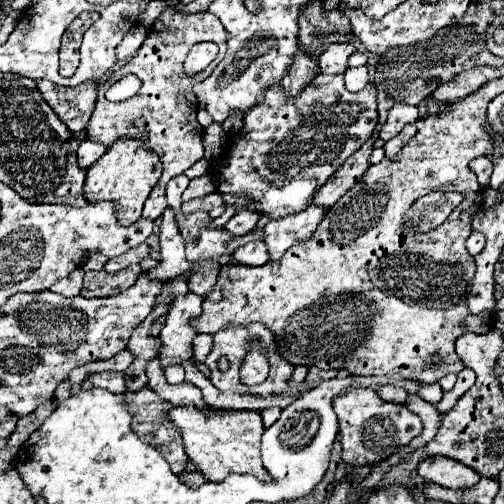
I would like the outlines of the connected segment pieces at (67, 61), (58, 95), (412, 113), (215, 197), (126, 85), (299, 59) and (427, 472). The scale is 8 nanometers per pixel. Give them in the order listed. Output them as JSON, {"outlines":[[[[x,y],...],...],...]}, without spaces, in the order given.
{"outlines":[[[[83,12],[79,18],[75,18],[69,28],[65,30],[63,38],[61,38],[61,48],[59,48],[59,56],[61,56],[61,66],[59,66],[59,74],[69,78],[75,74],[77,66],[79,66],[79,46],[81,46],[81,38],[85,34],[85,30],[99,18],[99,12]]],[[[39,80],[37,90],[71,132],[85,130],[97,96],[95,82],[83,82],[73,88],[63,88],[47,80]]],[[[395,104],[395,108],[391,108],[391,114],[387,118],[387,124],[381,130],[381,140],[387,142],[393,136],[397,136],[405,124],[415,124],[421,118],[419,108],[417,106],[409,106],[409,104]]],[[[213,192],[213,194],[207,194],[203,198],[195,198],[195,200],[189,200],[189,202],[183,202],[183,212],[189,214],[189,212],[195,212],[195,210],[213,210],[213,208],[219,208],[223,206],[223,198],[219,192]]],[[[127,74],[125,78],[121,78],[119,82],[115,82],[105,92],[105,98],[111,100],[111,102],[121,102],[121,100],[127,100],[127,98],[135,96],[137,90],[139,90],[139,78],[133,76],[133,74]]],[[[299,50],[299,56],[295,56],[295,64],[291,66],[291,72],[283,78],[281,86],[287,92],[287,96],[299,96],[299,92],[319,74],[319,64],[313,62],[303,50]]],[[[431,456],[427,460],[423,460],[417,468],[419,476],[423,480],[431,480],[443,488],[467,488],[467,486],[475,486],[479,482],[479,474],[453,460],[453,458],[447,458],[447,456]]]]}

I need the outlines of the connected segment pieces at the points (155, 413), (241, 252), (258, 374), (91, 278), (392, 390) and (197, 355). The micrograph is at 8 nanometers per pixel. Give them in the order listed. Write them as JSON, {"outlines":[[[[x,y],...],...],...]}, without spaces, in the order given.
{"outlines":[[[[145,386],[145,388],[137,390],[137,392],[127,392],[127,400],[129,400],[131,414],[133,414],[133,424],[131,424],[131,428],[135,430],[135,434],[137,434],[143,442],[155,446],[155,448],[163,454],[163,458],[169,462],[173,474],[181,476],[181,474],[187,472],[187,470],[193,470],[193,472],[195,472],[197,466],[195,466],[195,464],[189,460],[189,456],[185,454],[181,434],[175,430],[175,424],[167,418],[167,412],[173,408],[173,404],[167,402],[167,400],[163,400],[163,398],[159,398],[149,386]]],[[[253,242],[253,244],[241,246],[239,250],[235,250],[235,254],[231,256],[229,262],[239,262],[239,264],[247,264],[247,266],[261,266],[261,264],[269,262],[269,252],[263,242]]],[[[253,348],[241,366],[241,380],[245,386],[257,386],[261,384],[269,374],[269,364],[267,364],[267,354],[259,348]]],[[[131,264],[125,270],[119,270],[115,274],[109,274],[105,270],[101,272],[85,272],[81,296],[83,298],[105,298],[105,296],[115,296],[135,284],[135,280],[141,274],[139,264]]],[[[379,384],[375,386],[375,392],[387,400],[387,402],[395,402],[395,404],[405,404],[405,398],[407,398],[407,392],[399,386],[391,386],[391,384]]],[[[197,334],[193,340],[193,358],[197,362],[205,362],[207,354],[211,352],[211,336],[207,334]]]]}

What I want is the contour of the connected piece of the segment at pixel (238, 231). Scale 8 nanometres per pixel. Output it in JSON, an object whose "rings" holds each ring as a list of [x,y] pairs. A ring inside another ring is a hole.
{"rings":[[[239,210],[223,228],[227,232],[231,232],[233,236],[245,236],[249,234],[251,230],[255,230],[255,224],[261,216],[257,212],[251,212],[251,210]]]}

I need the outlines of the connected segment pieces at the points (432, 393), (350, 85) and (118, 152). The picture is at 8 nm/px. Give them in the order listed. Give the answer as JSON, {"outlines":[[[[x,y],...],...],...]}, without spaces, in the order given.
{"outlines":[[[[429,384],[429,386],[421,386],[419,392],[417,392],[423,400],[431,402],[431,404],[437,404],[441,398],[443,398],[443,390],[439,384]]],[[[367,66],[349,68],[349,70],[345,72],[345,86],[347,86],[347,90],[351,90],[351,92],[361,90],[367,82],[369,82],[369,80],[367,80]]],[[[117,140],[107,150],[107,154],[101,156],[87,170],[83,196],[87,202],[101,202],[101,200],[115,202],[119,224],[129,226],[139,220],[143,204],[145,204],[151,188],[157,184],[159,176],[161,176],[161,164],[159,164],[159,158],[155,156],[155,152],[147,152],[147,148],[143,148],[143,142],[139,142],[139,140]]]]}

